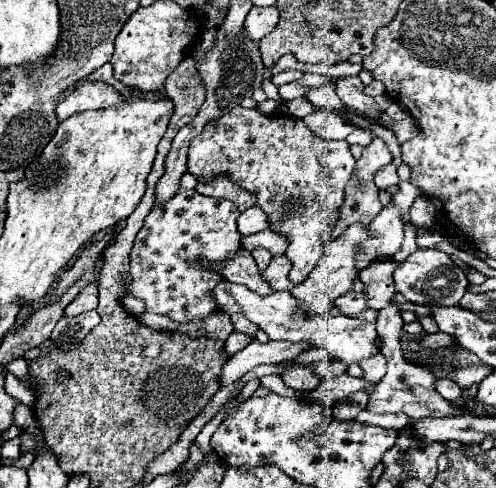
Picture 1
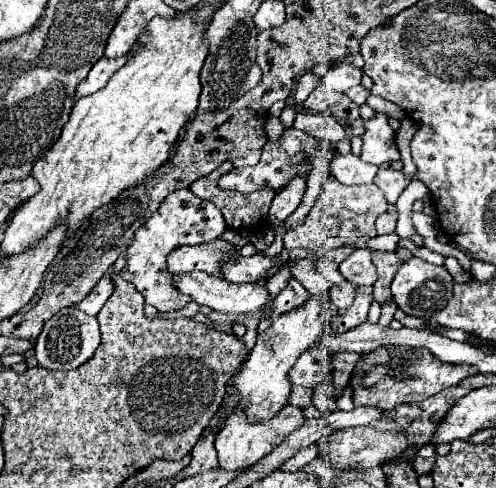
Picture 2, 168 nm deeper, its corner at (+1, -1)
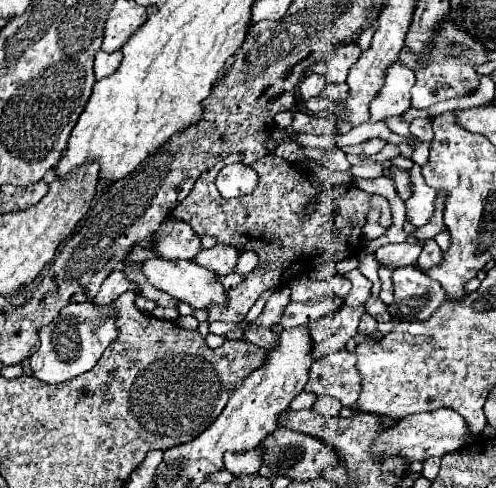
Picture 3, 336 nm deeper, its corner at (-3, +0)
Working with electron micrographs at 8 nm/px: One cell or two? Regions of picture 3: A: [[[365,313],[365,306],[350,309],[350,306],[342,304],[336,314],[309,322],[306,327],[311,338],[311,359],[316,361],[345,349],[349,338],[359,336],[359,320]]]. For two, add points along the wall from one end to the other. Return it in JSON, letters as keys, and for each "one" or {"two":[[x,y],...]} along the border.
{"A":"one"}

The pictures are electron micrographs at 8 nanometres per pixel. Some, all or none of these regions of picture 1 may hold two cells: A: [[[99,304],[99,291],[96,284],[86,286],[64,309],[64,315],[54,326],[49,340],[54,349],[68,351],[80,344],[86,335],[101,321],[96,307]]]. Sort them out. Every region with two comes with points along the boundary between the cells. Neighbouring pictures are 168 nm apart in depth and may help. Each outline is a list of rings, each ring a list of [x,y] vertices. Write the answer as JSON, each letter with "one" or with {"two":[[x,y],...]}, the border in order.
{"A":{"two":[[95,310],[91,309],[71,317],[63,316]]}}

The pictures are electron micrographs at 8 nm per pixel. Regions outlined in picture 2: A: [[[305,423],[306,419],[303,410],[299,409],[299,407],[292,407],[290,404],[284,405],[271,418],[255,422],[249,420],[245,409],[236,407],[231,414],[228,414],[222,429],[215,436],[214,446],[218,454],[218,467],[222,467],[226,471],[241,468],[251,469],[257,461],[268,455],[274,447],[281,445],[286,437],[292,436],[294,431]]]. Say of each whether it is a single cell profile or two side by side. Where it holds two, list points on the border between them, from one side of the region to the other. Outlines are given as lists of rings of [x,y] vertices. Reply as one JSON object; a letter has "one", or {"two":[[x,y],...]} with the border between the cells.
{"A":"one"}

